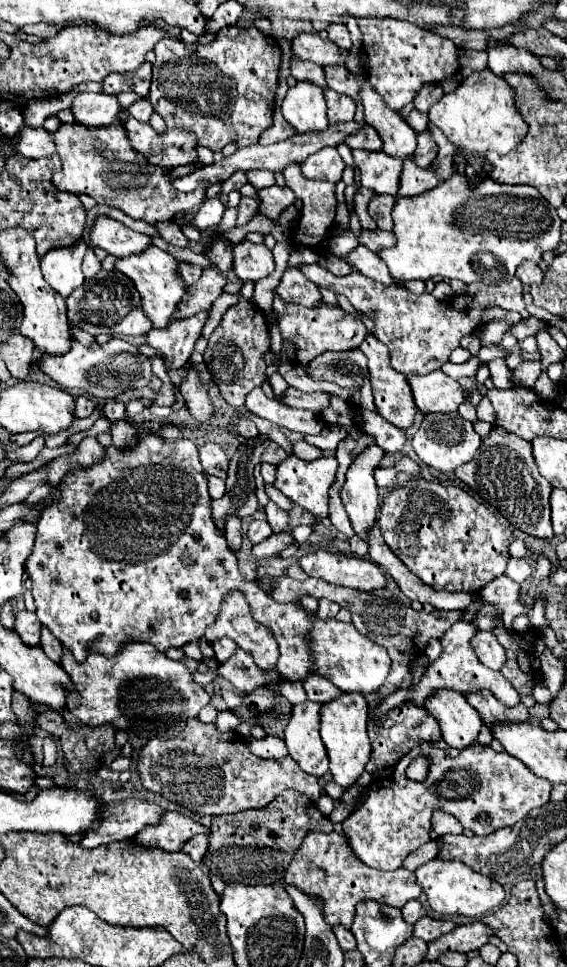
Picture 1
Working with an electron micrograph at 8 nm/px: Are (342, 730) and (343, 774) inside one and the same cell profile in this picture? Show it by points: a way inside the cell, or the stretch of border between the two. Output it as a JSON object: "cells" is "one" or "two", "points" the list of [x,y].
{"cells":"one","points":[[347,752]]}

